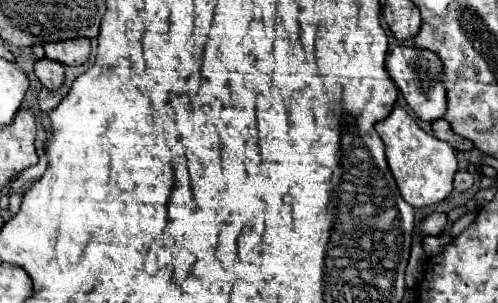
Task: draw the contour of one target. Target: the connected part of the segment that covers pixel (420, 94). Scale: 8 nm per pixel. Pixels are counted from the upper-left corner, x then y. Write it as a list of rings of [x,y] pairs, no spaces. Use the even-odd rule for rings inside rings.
[[[397,46],[387,58],[387,72],[403,94],[403,98],[407,100],[407,104],[411,106],[411,110],[417,114],[417,118],[427,122],[443,118],[447,110],[447,92],[441,80],[443,62],[439,56],[435,56],[435,52],[421,50],[415,46]]]

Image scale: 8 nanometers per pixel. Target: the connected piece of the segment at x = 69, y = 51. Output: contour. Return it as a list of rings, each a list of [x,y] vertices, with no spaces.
[[[87,38],[47,42],[43,48],[49,60],[57,60],[61,64],[83,64],[91,54],[91,42]]]

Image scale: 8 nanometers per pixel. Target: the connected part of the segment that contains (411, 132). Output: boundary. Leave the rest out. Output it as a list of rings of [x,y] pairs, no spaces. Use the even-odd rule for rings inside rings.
[[[395,106],[385,120],[377,122],[375,130],[383,138],[389,168],[407,204],[411,204],[413,208],[425,208],[445,200],[451,194],[453,176],[457,172],[457,156],[451,144],[421,130],[417,122],[409,116],[409,112],[399,106]]]

